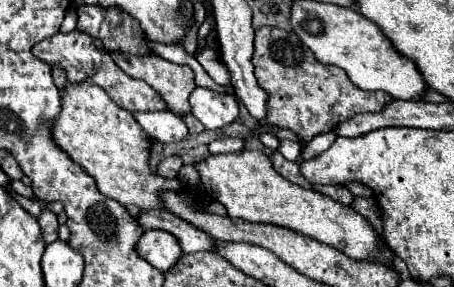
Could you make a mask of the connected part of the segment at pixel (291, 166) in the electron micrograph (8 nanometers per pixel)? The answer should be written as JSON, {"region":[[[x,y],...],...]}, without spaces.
{"region":[[[281,157],[281,175],[287,181],[293,181],[295,185],[303,185],[305,183],[305,177],[301,177],[301,171],[299,171],[299,163],[287,161],[285,157]]]}

